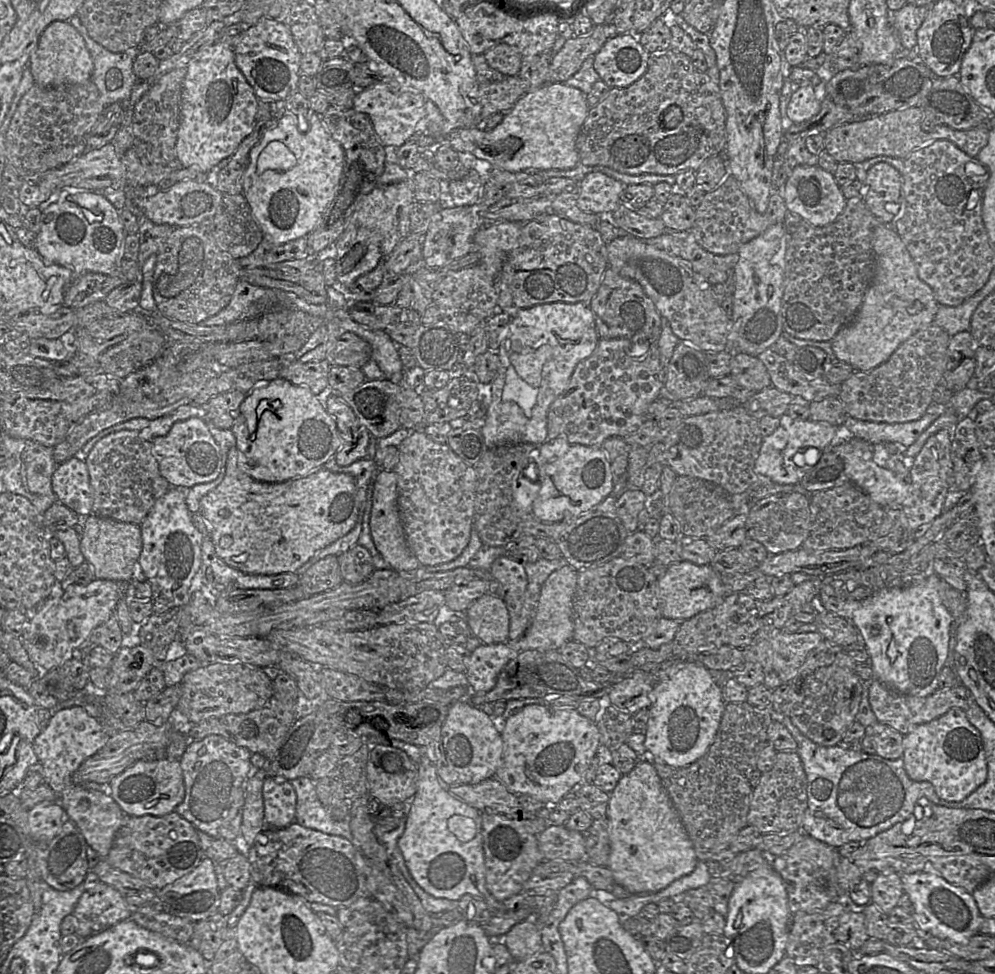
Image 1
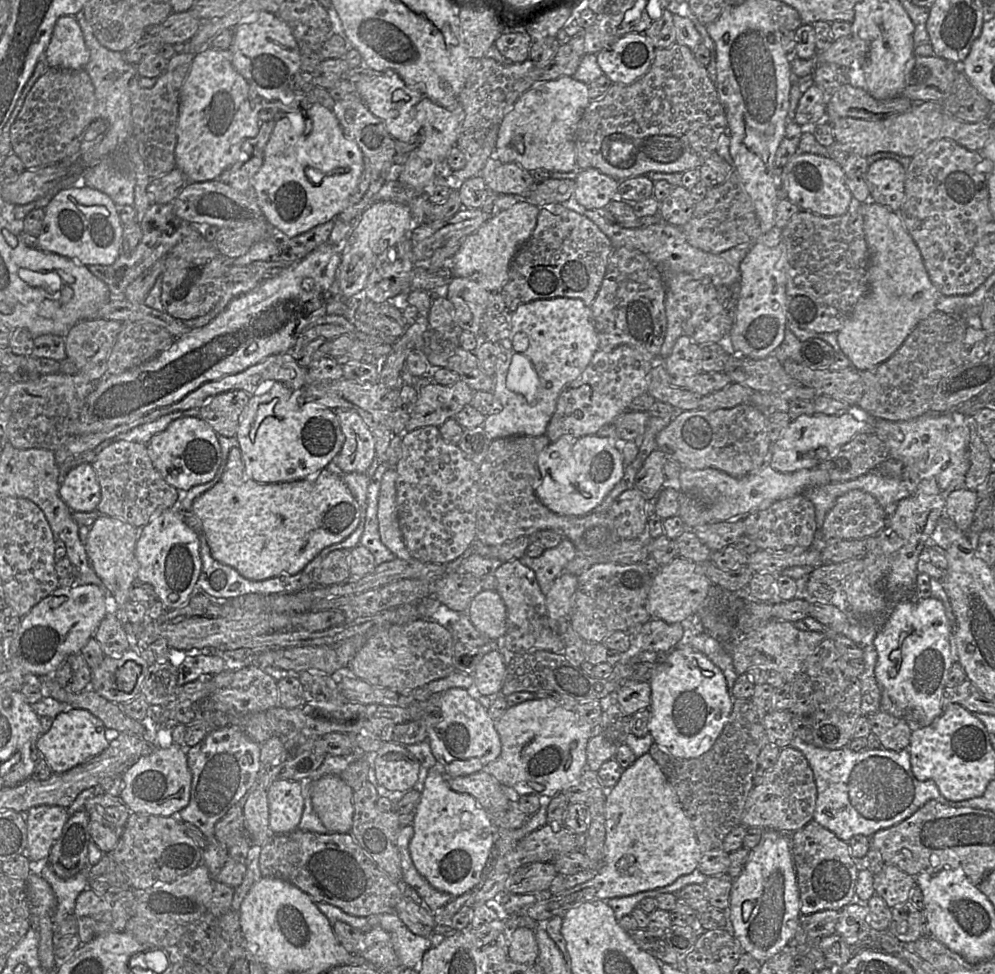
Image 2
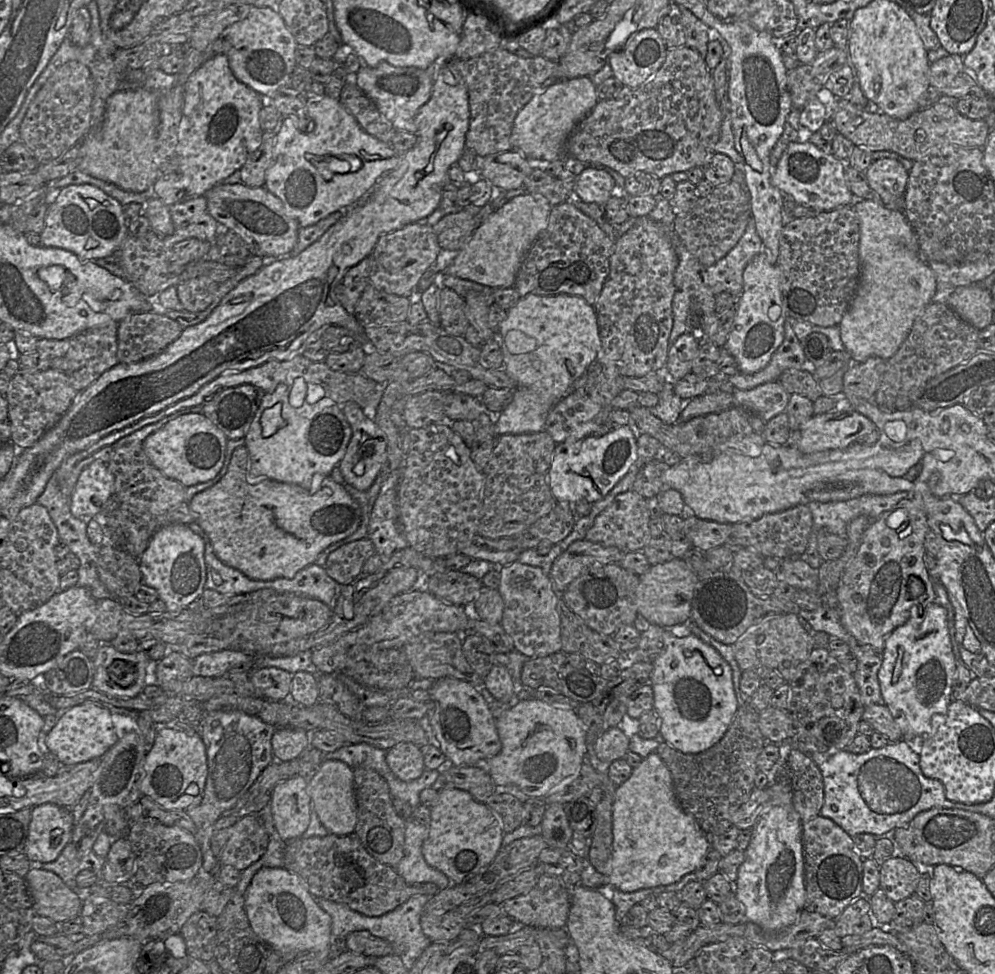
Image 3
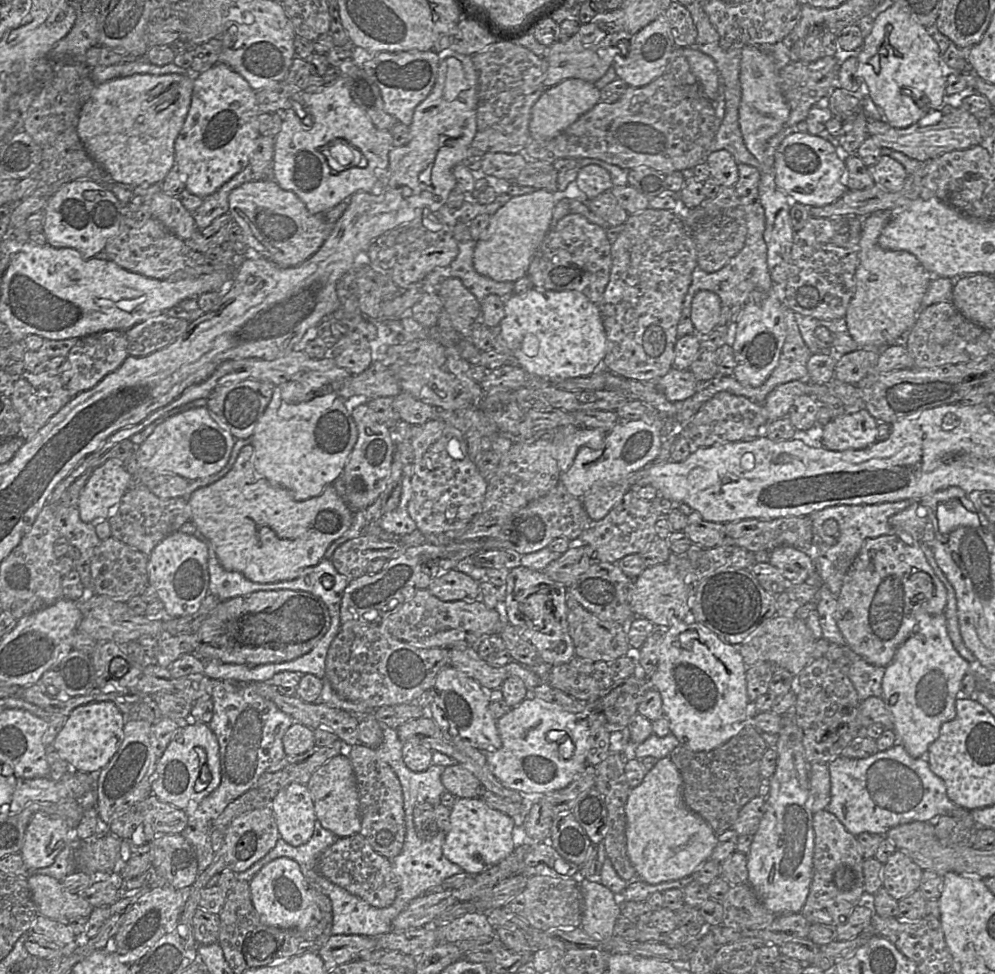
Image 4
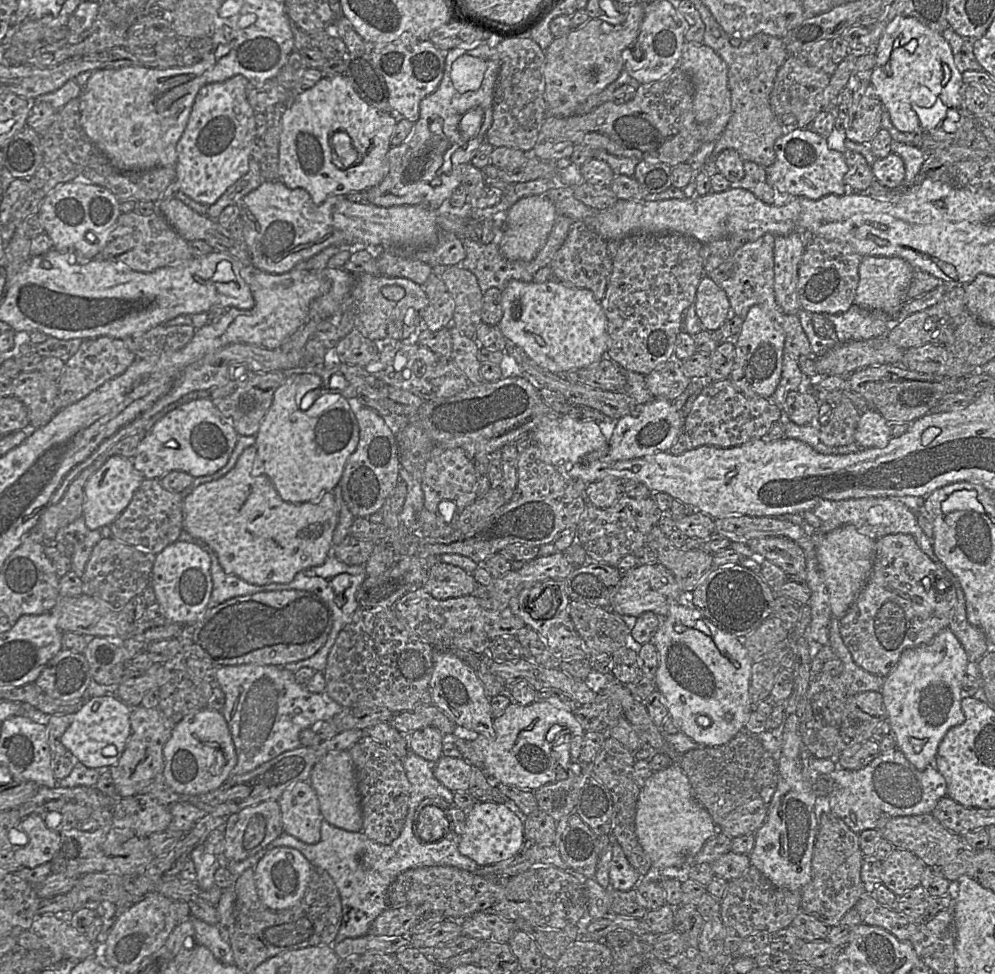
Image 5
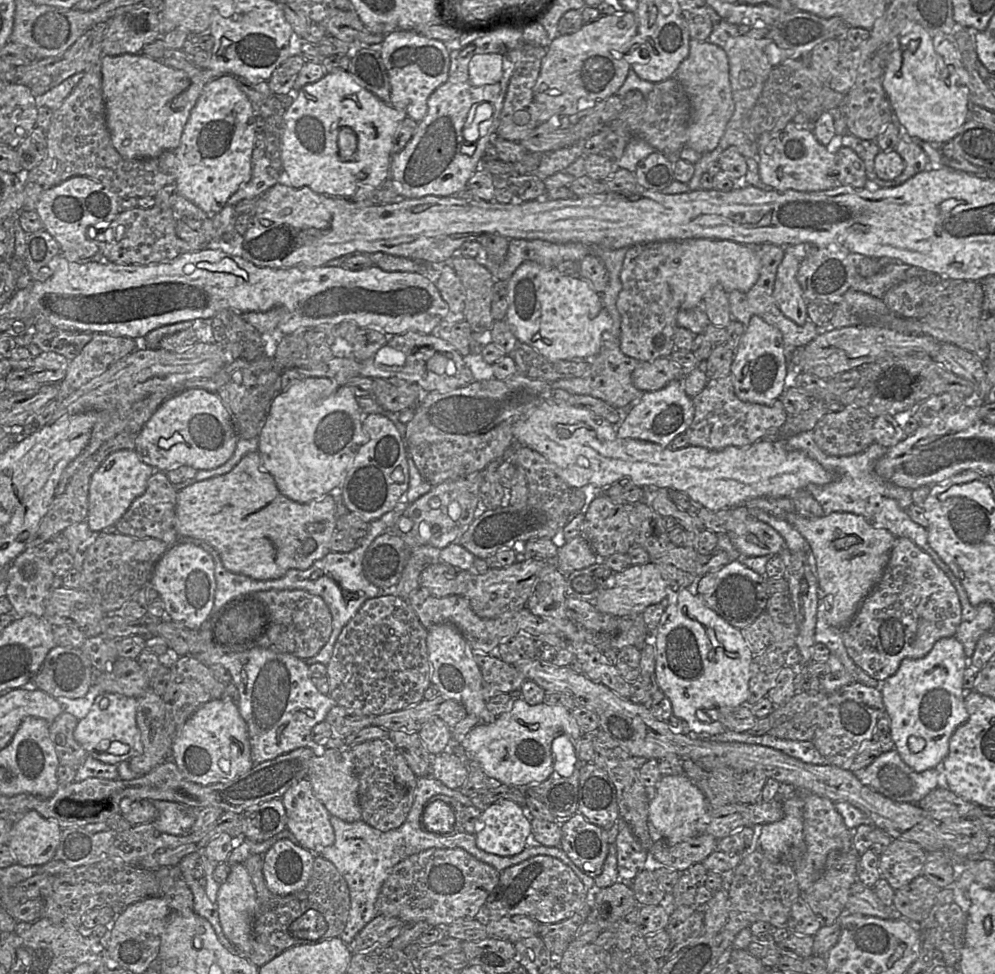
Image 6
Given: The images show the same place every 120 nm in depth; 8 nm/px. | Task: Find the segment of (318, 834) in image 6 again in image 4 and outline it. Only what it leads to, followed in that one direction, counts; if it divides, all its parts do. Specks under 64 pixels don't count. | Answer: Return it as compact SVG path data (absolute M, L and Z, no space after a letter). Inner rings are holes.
M291 783L271 802L280 838L291 846L305 844L313 835L316 821L314 803L304 784Z

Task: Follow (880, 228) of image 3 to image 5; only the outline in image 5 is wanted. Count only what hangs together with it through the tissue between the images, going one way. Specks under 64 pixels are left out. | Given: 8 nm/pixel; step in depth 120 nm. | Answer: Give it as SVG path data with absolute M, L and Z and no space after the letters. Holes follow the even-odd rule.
M863 256L859 265L859 281L854 304L888 316L896 314L906 300L910 300L907 299L907 291L914 272L915 268L900 257Z

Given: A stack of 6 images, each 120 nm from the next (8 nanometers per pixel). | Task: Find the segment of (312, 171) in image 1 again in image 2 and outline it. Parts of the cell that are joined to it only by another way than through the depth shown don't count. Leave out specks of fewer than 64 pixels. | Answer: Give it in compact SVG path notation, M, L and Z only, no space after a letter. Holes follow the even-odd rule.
M320 104L310 105L306 118L311 122L311 131L307 135L294 132L293 125L287 117L278 120L273 128L269 141L264 149L264 162L255 174L251 183L257 204L266 220L274 229L283 232L288 237L295 237L308 230L338 217L345 208L346 200L357 187L363 172L363 154L358 145L343 133L341 125L332 109ZM307 167L315 168L323 173L335 169L345 169L341 173L326 175L319 184L313 184L305 174Z

